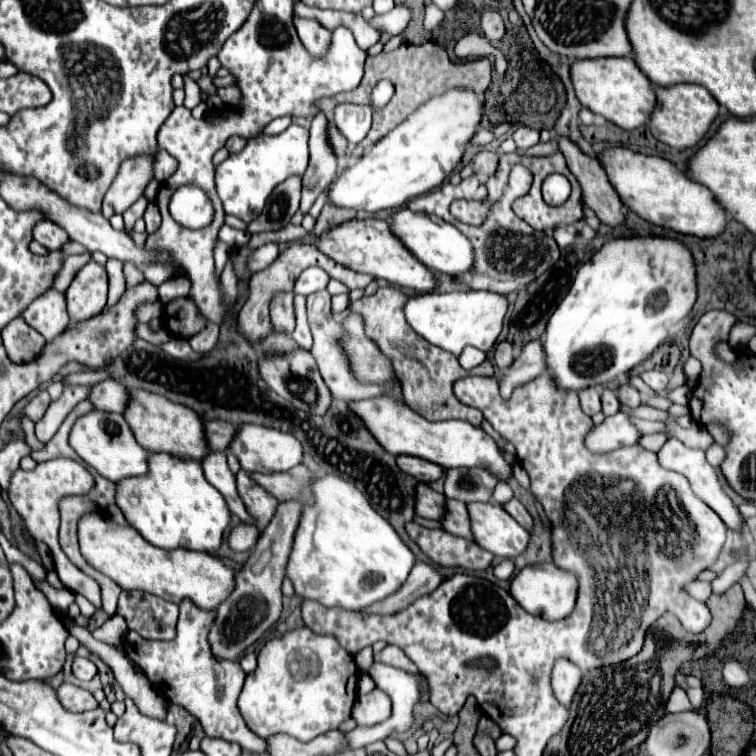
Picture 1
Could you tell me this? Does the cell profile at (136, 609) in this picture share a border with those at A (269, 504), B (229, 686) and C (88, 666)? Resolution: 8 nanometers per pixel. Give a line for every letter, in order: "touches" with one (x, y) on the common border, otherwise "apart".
A: apart
B: touches (159, 639)
C: apart

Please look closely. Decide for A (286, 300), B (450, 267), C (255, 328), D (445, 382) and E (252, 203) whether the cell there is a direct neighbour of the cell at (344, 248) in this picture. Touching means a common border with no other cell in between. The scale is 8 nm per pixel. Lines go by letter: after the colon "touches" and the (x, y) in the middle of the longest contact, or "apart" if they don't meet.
A: apart
B: touches (407, 246)
C: touches (341, 264)
D: touches (392, 285)
E: apart

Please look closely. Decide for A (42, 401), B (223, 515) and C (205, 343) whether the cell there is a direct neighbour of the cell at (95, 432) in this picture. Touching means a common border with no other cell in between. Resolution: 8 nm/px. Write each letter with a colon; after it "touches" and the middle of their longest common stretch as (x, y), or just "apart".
A: apart
B: touches (141, 475)
C: apart

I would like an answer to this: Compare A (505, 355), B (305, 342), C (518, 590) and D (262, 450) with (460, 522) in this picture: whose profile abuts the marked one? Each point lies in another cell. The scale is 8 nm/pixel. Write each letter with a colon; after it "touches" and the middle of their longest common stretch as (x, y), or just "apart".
A: apart
B: apart
C: apart
D: apart

